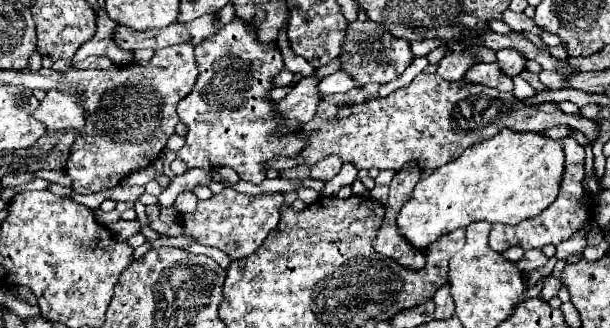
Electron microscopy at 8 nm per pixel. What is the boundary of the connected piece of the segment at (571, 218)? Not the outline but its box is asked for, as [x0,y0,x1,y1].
[490,140,592,252]

